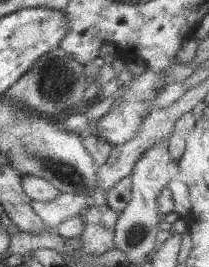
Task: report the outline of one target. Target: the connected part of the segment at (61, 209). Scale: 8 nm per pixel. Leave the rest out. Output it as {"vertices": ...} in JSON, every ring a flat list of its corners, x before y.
{"vertices":[[61,193,53,200,32,201,30,208,51,231,55,230,63,220,77,216,78,212,85,207,84,199,83,195]]}

